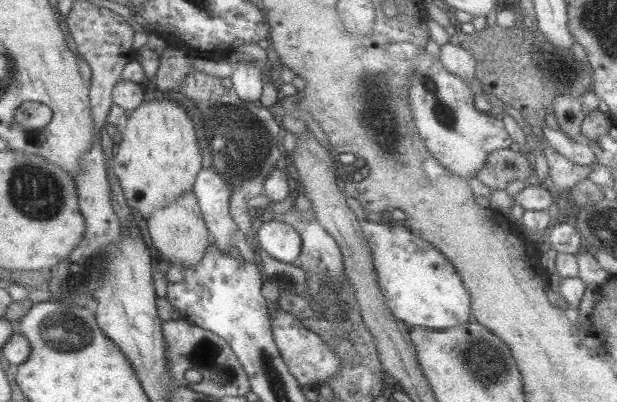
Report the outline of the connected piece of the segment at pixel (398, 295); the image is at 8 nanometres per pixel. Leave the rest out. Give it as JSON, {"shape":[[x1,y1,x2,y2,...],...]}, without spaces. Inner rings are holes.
{"shape":[[365,219,362,221,362,225,373,250,382,291,398,319,412,327,430,328,431,330,445,330,469,323,472,307,471,297,469,297,466,287,463,287,464,282,461,281,461,275,452,265,450,259,443,254,443,250,431,244,431,241,423,238,421,234,415,234,403,223,392,221,387,223,385,220,382,223,375,223,375,221]]}

